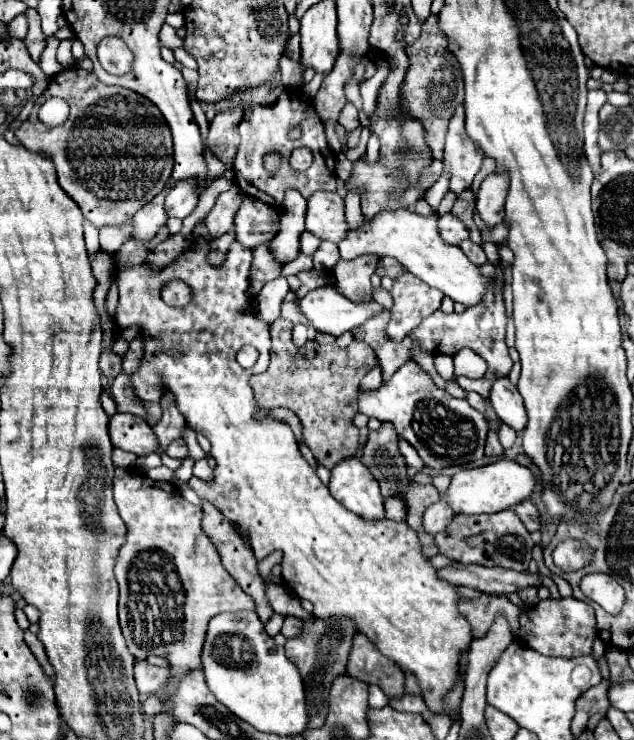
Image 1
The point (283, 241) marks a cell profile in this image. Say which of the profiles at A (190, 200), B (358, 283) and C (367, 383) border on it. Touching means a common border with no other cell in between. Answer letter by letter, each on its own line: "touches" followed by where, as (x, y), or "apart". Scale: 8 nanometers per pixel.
A: apart
B: apart
C: apart

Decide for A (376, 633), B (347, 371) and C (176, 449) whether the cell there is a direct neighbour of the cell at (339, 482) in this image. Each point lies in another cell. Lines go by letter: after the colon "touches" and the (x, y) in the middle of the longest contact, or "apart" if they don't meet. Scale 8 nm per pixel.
A: touches (350, 510)
B: touches (343, 459)
C: apart

